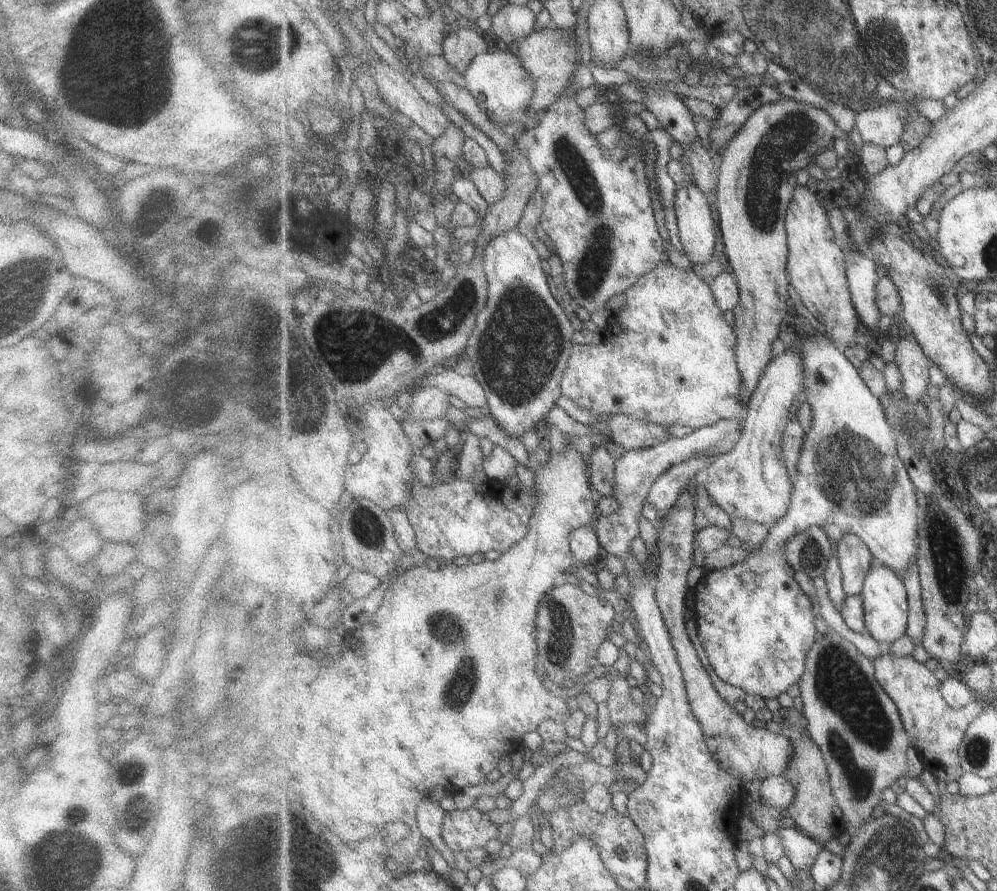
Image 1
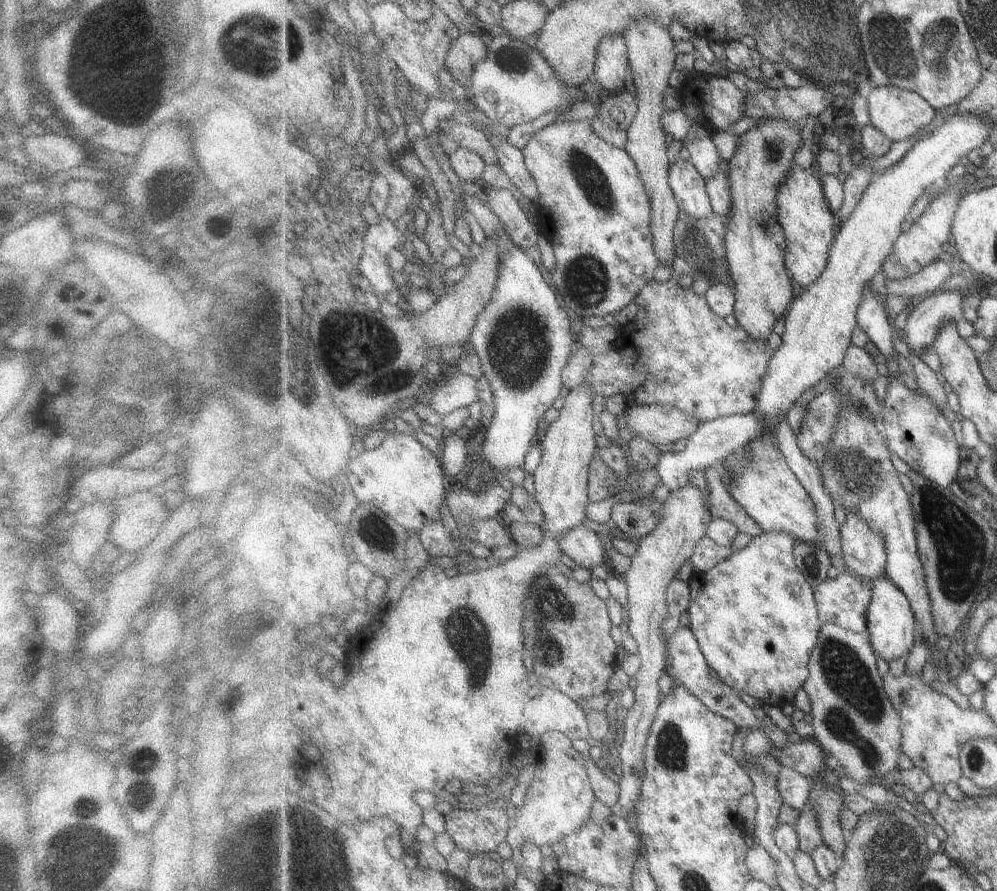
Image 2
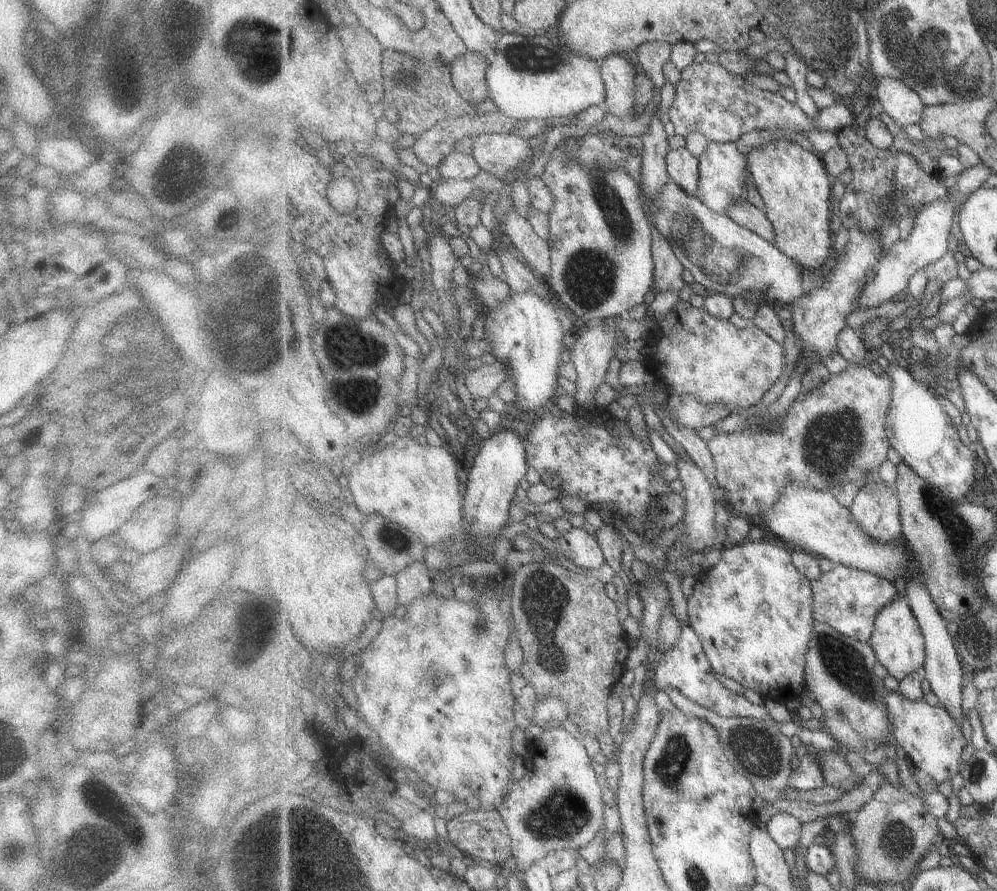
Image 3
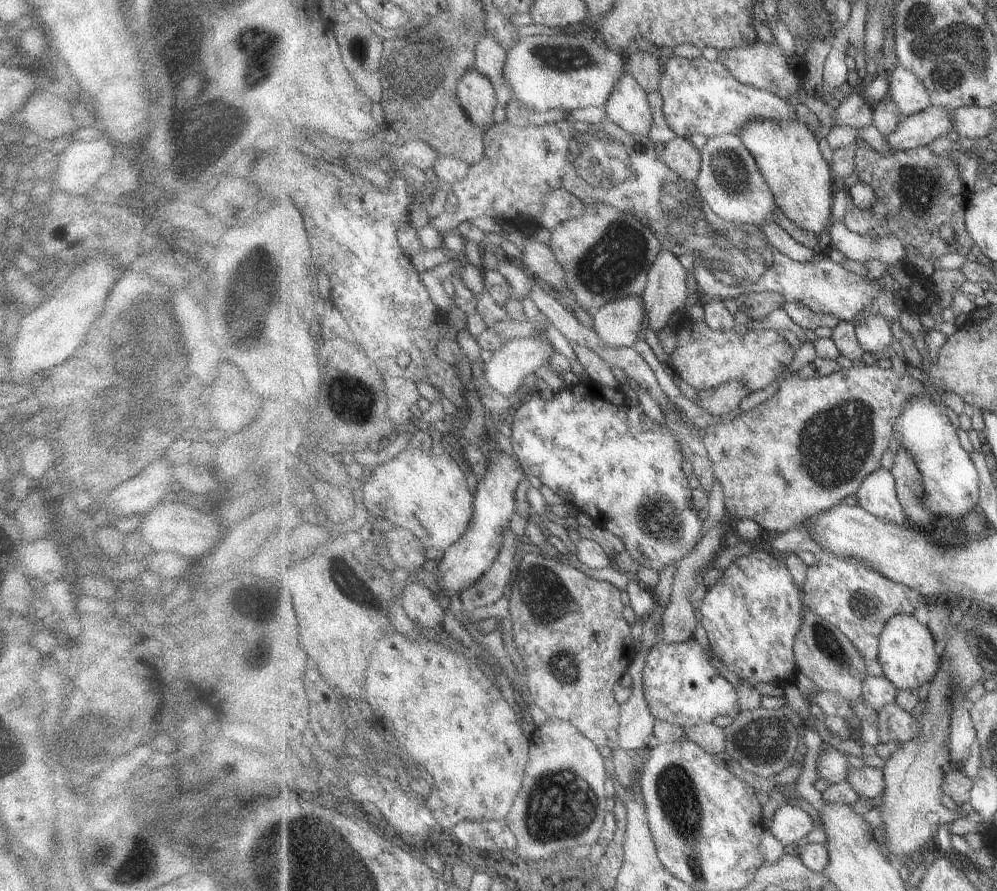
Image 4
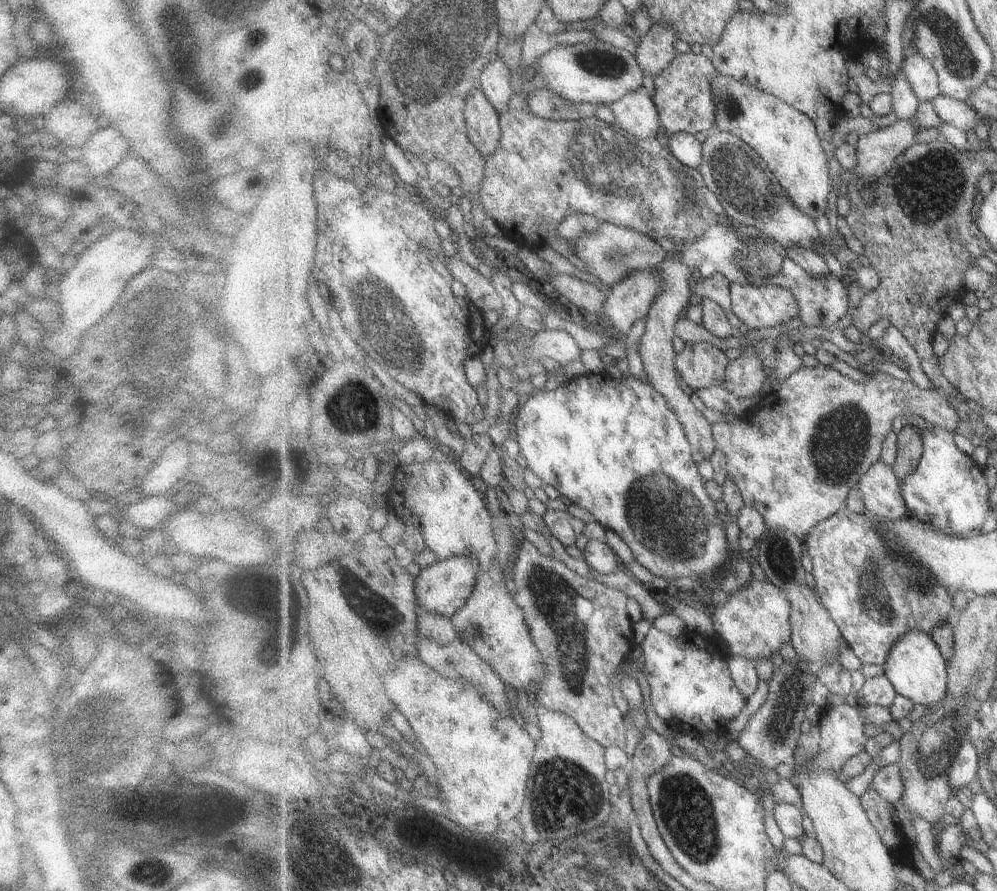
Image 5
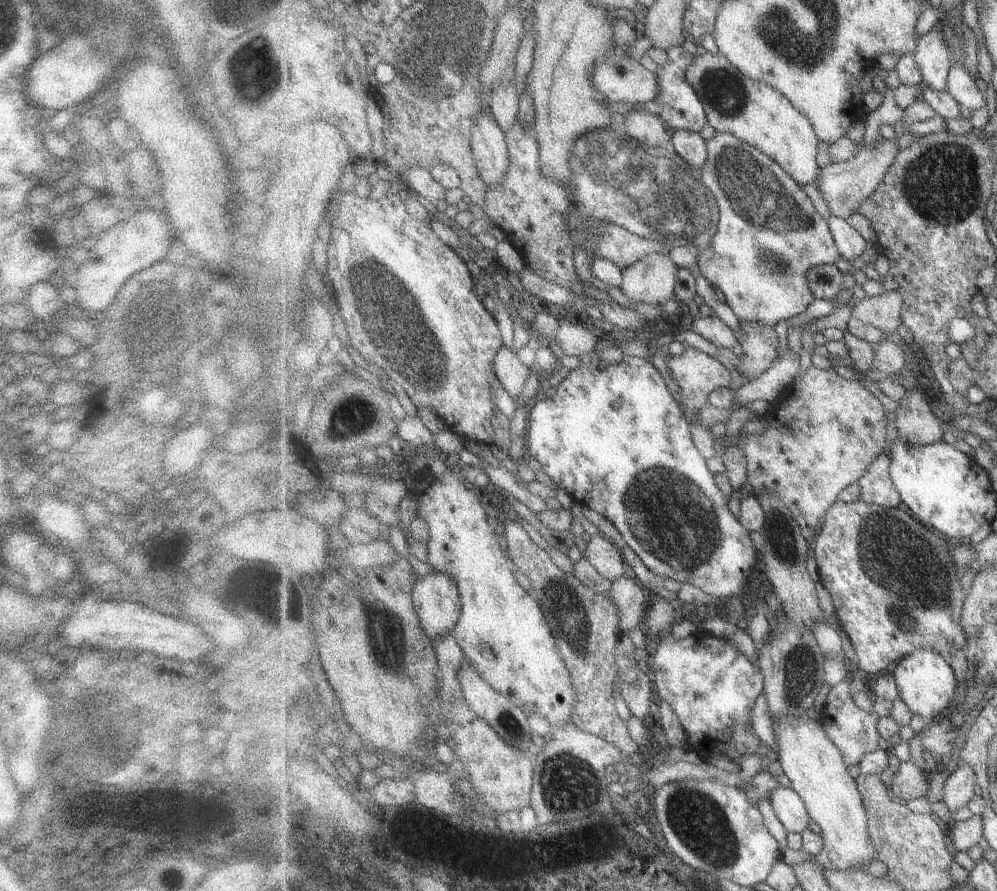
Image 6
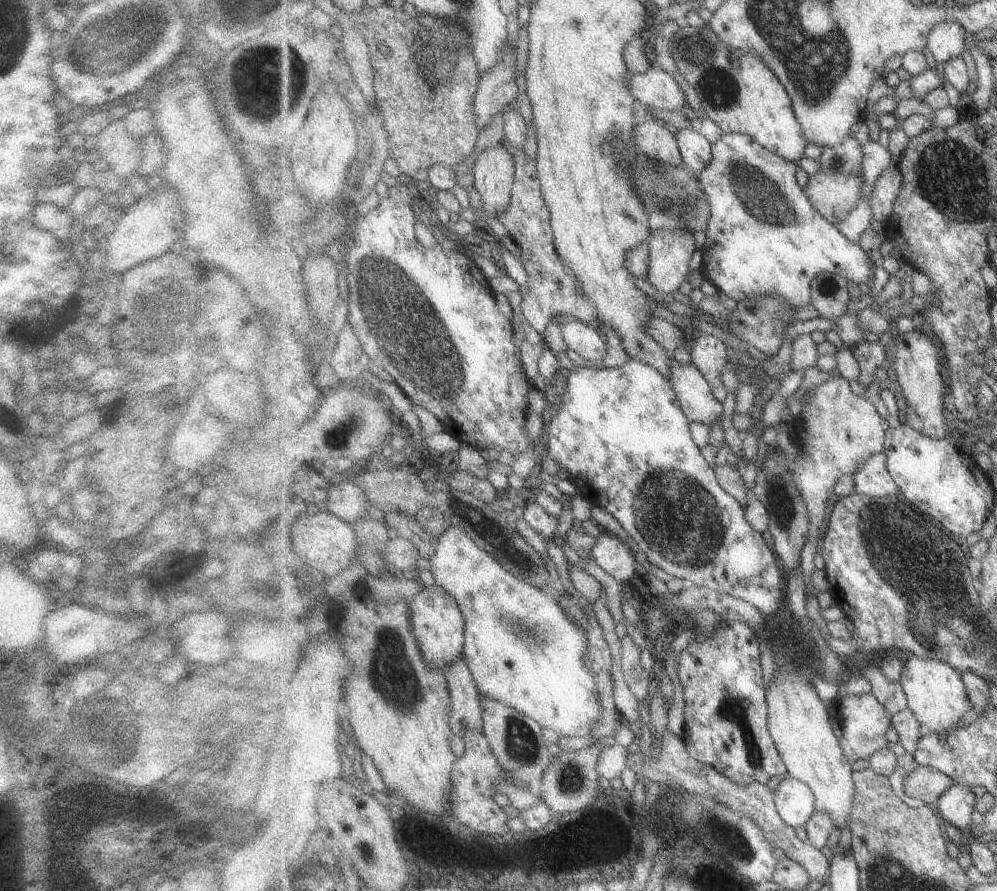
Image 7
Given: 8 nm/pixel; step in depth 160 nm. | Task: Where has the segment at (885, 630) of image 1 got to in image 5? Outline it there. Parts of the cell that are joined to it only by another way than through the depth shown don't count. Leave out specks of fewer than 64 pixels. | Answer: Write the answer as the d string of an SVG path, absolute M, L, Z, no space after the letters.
M909 630L905 636L901 636L893 644L883 669L897 693L913 700L914 704L927 708L947 696L948 660L944 658L932 635L923 630Z

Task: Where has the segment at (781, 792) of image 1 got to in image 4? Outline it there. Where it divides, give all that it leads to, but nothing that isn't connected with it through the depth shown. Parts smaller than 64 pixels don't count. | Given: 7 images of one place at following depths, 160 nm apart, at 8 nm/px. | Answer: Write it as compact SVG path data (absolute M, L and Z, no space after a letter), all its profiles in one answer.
M822 743L819 749L819 756L816 759L817 779L823 779L829 784L837 784L843 782L849 776L849 758L847 754L838 752L833 748L825 748Z

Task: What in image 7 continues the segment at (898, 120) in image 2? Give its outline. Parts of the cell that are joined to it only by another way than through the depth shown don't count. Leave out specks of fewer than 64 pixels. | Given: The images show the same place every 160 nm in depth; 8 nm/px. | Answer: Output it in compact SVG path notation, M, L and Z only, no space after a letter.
M945 20L938 23L929 32L925 51L929 51L933 56L938 69L956 57L961 57L963 50L967 48L967 30L959 24L951 20Z

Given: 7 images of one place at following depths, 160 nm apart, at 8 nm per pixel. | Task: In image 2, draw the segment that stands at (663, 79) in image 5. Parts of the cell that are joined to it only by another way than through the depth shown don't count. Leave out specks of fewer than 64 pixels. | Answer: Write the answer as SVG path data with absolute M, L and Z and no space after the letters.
M695 72L691 80L680 89L680 107L665 112L662 121L667 134L673 136L675 141L683 141L689 136L689 130L693 124L711 124L711 130L727 131L736 122L746 116L746 98L748 92L741 90L737 84L733 84L727 77L708 75Z

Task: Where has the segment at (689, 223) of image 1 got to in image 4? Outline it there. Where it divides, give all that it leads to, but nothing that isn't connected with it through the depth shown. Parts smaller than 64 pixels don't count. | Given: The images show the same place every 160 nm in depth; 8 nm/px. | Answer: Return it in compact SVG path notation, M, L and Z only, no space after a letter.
M675 137L665 145L662 161L681 178L696 181L702 168L701 152L689 137Z

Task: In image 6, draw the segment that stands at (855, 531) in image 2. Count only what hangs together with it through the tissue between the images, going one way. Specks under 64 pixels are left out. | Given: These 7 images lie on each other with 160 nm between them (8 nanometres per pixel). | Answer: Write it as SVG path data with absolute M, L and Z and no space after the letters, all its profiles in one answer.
M885 453L869 466L868 472L858 481L862 489L861 501L877 504L889 510L903 504L900 492L896 490L891 480L889 468L891 458Z

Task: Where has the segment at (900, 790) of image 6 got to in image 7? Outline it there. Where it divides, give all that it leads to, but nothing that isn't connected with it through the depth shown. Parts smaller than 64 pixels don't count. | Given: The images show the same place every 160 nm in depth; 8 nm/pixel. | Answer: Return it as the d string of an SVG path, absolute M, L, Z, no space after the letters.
M918 765L908 776L903 780L904 793L914 799L920 799L924 804L937 804L939 798L956 784L953 778L950 778L946 773L936 770L930 766Z

